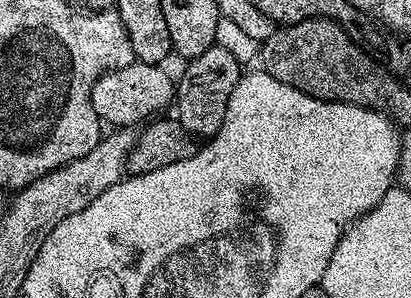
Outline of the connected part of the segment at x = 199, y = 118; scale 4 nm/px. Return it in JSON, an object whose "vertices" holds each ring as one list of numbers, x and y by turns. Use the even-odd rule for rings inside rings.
{"vertices":[[215,45,207,49,207,53,199,53,199,57,188,60,184,66,185,72,175,83,175,118,194,137,211,137,223,125,227,101,243,74,242,64,231,57,227,49]]}

